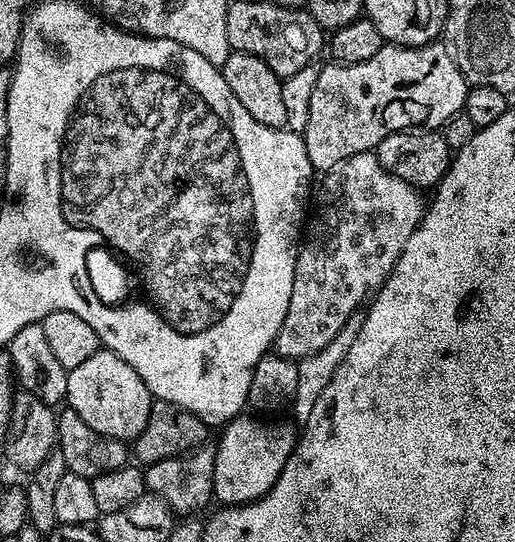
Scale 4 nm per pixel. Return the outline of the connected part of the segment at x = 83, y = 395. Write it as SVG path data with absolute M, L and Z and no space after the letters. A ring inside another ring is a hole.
M107 349L94 353L94 357L78 365L78 369L68 372L67 406L78 413L90 429L98 429L98 433L106 437L134 441L142 429L146 429L153 402L146 381L142 381L142 377L138 377L122 357Z

